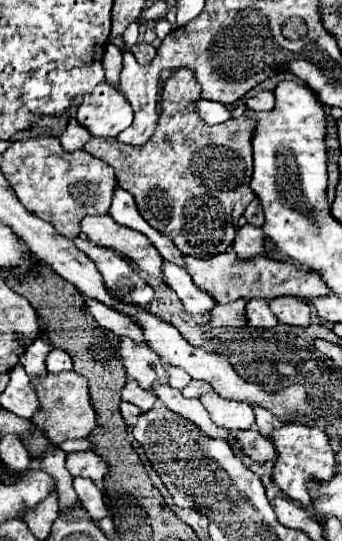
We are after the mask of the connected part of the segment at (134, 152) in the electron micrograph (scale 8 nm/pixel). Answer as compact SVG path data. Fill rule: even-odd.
M178 69L176 75L164 81L162 85L162 115L158 121L158 129L144 147L130 147L118 143L116 139L92 137L84 145L84 151L114 167L118 185L134 195L140 215L154 229L168 235L184 255L208 259L212 255L224 253L230 247L238 231L240 215L256 197L250 189L250 179L252 179L252 137L258 121L252 117L240 117L230 119L224 125L204 123L198 117L198 113L194 113L196 105L192 105L196 103L196 99L200 99L200 89L202 87L196 83L196 77L192 75L190 69ZM208 145L222 145L228 151L208 151Z

